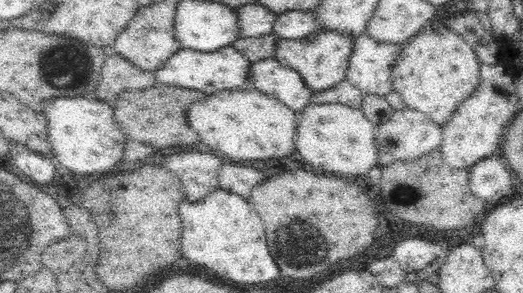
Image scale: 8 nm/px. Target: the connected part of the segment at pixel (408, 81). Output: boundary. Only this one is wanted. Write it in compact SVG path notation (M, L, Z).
M432 25L403 44L391 68L391 83L406 108L423 112L432 122L443 125L456 107L476 90L480 65L474 49L459 34L443 25Z

